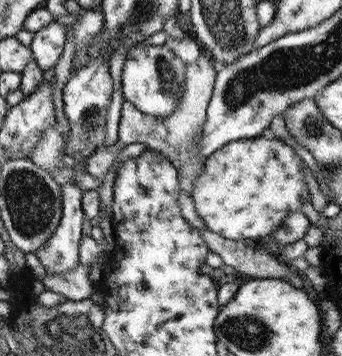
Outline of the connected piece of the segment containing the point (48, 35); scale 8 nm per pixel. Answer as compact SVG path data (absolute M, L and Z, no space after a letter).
M55 20L34 33L29 49L31 58L42 72L56 64L64 45L67 24L68 20Z

